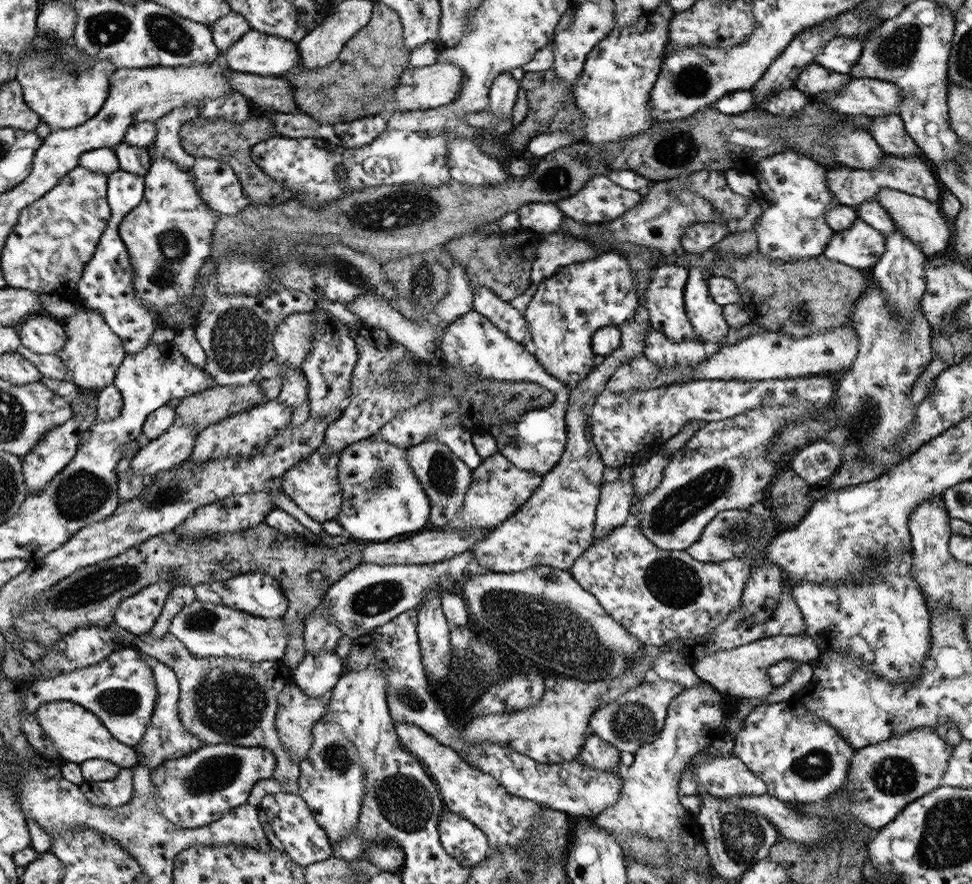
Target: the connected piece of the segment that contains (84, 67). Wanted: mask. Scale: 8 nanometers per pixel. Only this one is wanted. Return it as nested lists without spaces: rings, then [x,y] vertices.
[[[71,37],[69,40],[57,40],[57,38],[52,38],[52,39],[46,39],[47,41],[51,42],[51,45],[53,46],[53,48],[51,48],[51,50],[37,50],[37,48],[35,48],[35,46],[33,46],[33,41],[32,41],[32,45],[29,46],[29,49],[19,58],[18,60],[18,65],[19,65],[19,74],[18,76],[15,78],[23,87],[23,94],[26,97],[26,102],[29,104],[29,106],[31,106],[31,109],[34,111],[38,111],[39,113],[39,117],[42,118],[43,122],[46,122],[46,124],[48,124],[49,127],[51,128],[60,128],[60,129],[64,129],[64,130],[68,130],[71,128],[74,128],[76,126],[80,126],[83,125],[84,122],[86,121],[90,121],[92,117],[96,116],[96,113],[99,112],[100,109],[103,108],[103,106],[106,104],[108,97],[110,96],[110,86],[111,86],[111,74],[115,72],[116,69],[118,69],[118,67],[115,65],[115,63],[110,62],[109,60],[99,60],[98,58],[92,58],[89,55],[86,55],[86,53],[84,53],[84,51],[81,51],[80,49],[78,49],[78,47],[76,47],[75,45],[75,41],[74,38]]]

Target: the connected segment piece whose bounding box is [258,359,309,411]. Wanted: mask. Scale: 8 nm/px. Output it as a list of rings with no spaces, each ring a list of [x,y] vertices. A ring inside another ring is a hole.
[[[274,359],[264,363],[258,379],[265,381],[276,378],[281,378],[281,391],[277,396],[278,402],[289,406],[292,411],[305,403],[309,384],[302,372],[290,368],[287,364],[280,364]]]

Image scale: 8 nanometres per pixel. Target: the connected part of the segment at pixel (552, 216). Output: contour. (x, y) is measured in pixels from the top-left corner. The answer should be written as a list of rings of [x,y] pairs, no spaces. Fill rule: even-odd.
[[[552,202],[525,203],[516,212],[523,228],[544,234],[559,230],[565,217],[564,213]]]

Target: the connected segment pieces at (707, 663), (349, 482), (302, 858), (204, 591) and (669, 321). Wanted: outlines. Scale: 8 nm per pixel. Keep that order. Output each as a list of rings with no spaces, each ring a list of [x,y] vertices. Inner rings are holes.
[[[778,635],[764,637],[757,641],[725,651],[718,651],[707,657],[696,658],[690,663],[696,676],[710,683],[723,696],[744,697],[747,699],[764,698],[772,694],[775,686],[770,682],[767,670],[784,659],[809,662],[820,656],[821,651],[815,640],[806,635]]]
[[[362,440],[340,454],[339,485],[343,492],[341,511],[335,518],[354,541],[392,540],[412,536],[429,526],[430,501],[405,461],[407,448],[390,442]]]
[[[278,792],[278,794],[266,794],[259,805],[260,822],[267,834],[268,843],[278,851],[291,855],[300,866],[304,868],[320,861],[326,861],[335,848],[332,848],[331,838],[328,832],[319,825],[315,812],[312,812],[307,800],[303,796]]]
[[[254,571],[220,582],[200,583],[192,586],[195,598],[200,602],[211,602],[236,610],[248,611],[252,616],[277,619],[283,617],[290,608],[291,598],[283,591],[281,584],[266,572]]]
[[[662,264],[652,271],[650,282],[644,291],[644,302],[648,309],[648,318],[652,329],[660,331],[672,342],[684,342],[685,340],[702,341],[694,332],[692,324],[688,320],[684,305],[684,290],[686,290],[688,269],[676,264]]]

